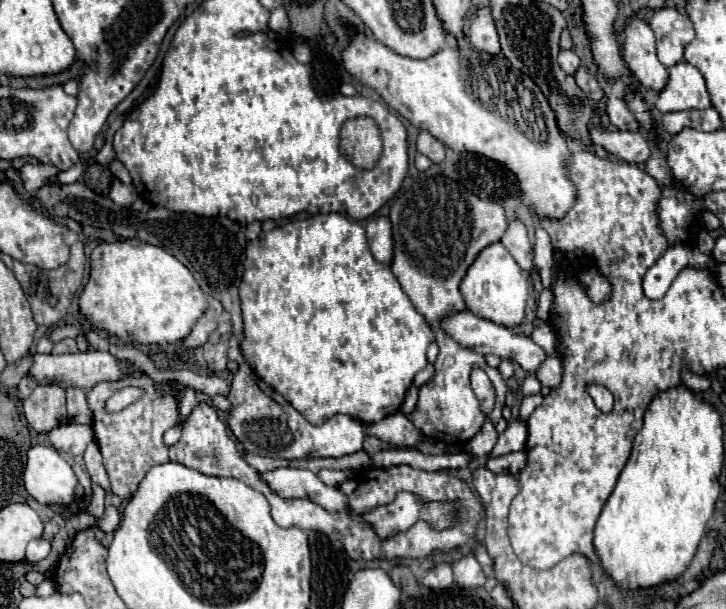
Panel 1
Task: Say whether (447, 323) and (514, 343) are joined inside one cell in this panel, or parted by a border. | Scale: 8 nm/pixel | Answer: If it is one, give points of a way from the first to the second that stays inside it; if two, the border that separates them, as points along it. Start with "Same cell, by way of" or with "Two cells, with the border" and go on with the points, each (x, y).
Same cell, by way of (460, 332), (496, 332)

